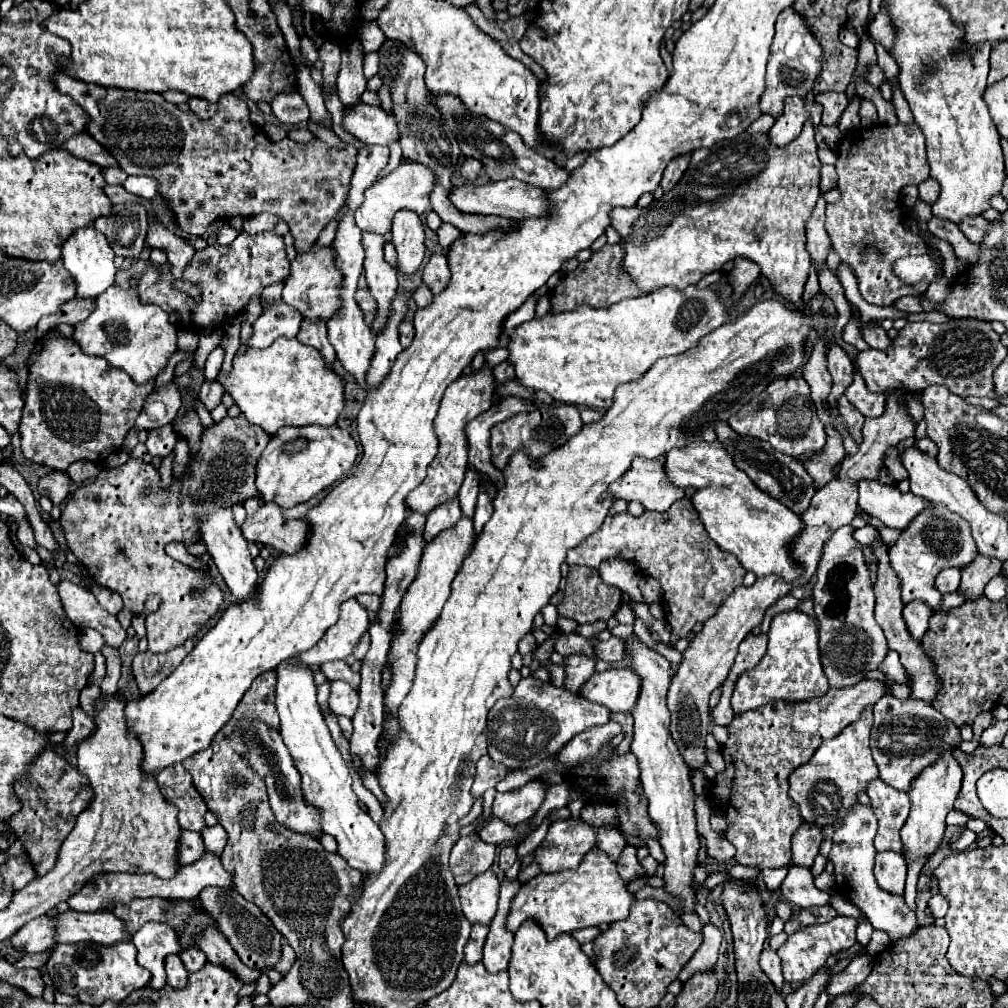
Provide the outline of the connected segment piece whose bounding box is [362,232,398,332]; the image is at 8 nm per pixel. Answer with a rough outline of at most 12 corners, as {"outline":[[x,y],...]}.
{"outline":[[362,232],[364,276],[378,302],[374,332],[390,314],[396,270],[384,260],[384,236]]}

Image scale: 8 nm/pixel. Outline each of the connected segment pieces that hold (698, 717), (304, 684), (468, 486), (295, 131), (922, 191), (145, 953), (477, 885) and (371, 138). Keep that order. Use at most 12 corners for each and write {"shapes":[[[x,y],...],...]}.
{"shapes":[[[796,584],[736,588],[682,652],[668,688],[670,734],[708,764],[708,698],[738,644]],[[300,654],[276,668],[280,732],[350,868],[378,874],[384,834],[352,778]],[[466,470],[458,492],[462,514],[474,514],[478,472]],[[293,128],[288,136],[291,140],[303,143],[315,138],[307,128]],[[928,178],[918,185],[919,198],[929,205],[940,194],[936,180]],[[146,922],[132,938],[150,988],[166,984],[164,958],[182,950],[176,930]],[[492,870],[460,886],[470,924],[490,926],[500,880]],[[380,106],[344,108],[342,128],[366,144],[398,140],[394,116]]]}

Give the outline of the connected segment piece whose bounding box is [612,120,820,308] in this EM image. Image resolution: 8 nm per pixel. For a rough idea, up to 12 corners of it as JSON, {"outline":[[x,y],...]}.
{"outline":[[814,126],[694,150],[646,208],[616,208],[638,290],[736,256],[802,308]]}

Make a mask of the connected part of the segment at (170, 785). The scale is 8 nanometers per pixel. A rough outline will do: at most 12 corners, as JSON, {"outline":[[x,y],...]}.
{"outline":[[182,764],[160,770],[160,792],[180,826],[200,832],[208,806]]}

